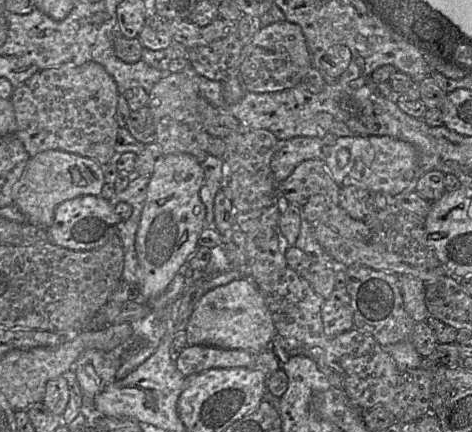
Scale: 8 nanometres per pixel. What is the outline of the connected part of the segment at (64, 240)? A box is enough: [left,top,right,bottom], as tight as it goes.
[47,195,122,251]

